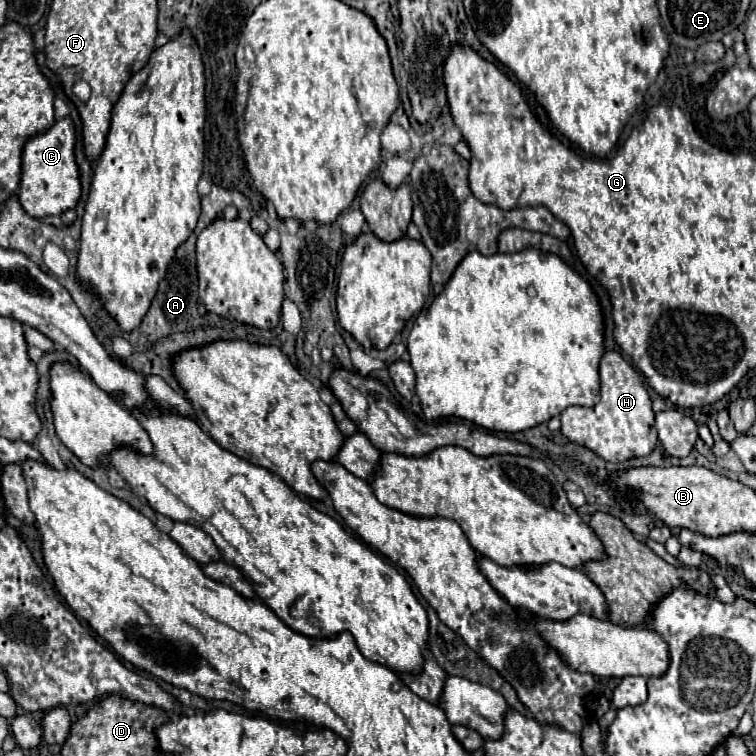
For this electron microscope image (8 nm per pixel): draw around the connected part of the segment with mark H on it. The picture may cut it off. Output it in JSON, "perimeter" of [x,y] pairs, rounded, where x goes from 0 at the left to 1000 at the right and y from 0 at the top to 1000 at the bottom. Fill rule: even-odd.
{"perimeter":[[[803,464],[792,483],[795,496],[795,530],[784,541],[787,554],[758,554],[758,538],[742,546],[742,573],[787,597],[792,604],[808,612],[824,612],[837,604],[858,602],[869,589],[869,567],[866,567],[866,549],[861,541],[861,525],[848,504],[845,493],[816,467]]]}

